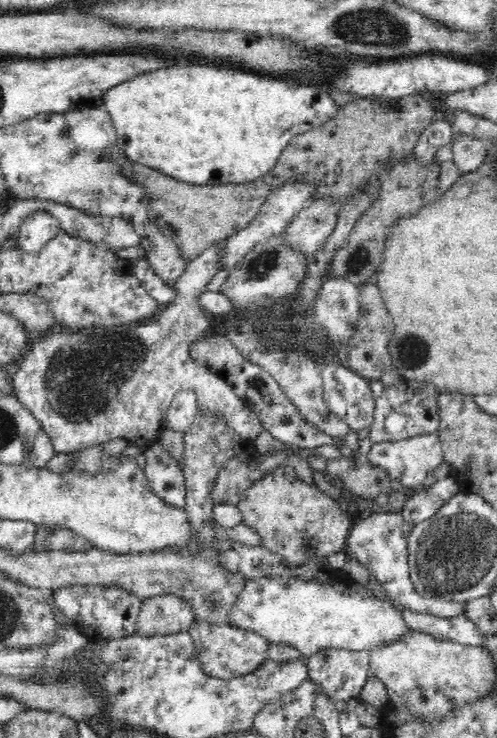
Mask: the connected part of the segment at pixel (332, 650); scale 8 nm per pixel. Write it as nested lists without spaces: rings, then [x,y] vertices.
[[[323,647],[306,659],[310,678],[320,682],[322,688],[337,702],[356,699],[360,696],[366,681],[371,676],[369,672],[370,651],[348,650],[346,647]]]

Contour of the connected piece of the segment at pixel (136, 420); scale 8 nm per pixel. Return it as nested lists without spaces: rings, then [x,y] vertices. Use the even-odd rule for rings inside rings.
[[[220,240],[213,246],[206,248],[194,262],[190,262],[183,278],[177,282],[177,293],[174,301],[168,304],[164,312],[160,312],[154,324],[138,326],[128,330],[128,334],[114,334],[114,336],[84,336],[74,332],[52,332],[44,335],[29,345],[24,353],[25,357],[19,364],[14,376],[14,387],[21,395],[22,404],[41,422],[43,429],[53,439],[58,453],[88,448],[98,442],[108,442],[117,438],[125,438],[134,444],[144,444],[147,448],[158,440],[160,430],[160,414],[169,408],[174,394],[184,388],[197,390],[199,406],[209,407],[209,410],[220,410],[232,421],[242,438],[254,439],[263,429],[259,416],[252,411],[243,399],[236,394],[235,388],[230,386],[226,378],[218,373],[211,373],[203,363],[194,361],[190,354],[190,345],[203,340],[204,332],[208,332],[210,320],[204,312],[202,296],[212,292],[211,282],[214,276],[226,269],[226,248],[228,240]]]

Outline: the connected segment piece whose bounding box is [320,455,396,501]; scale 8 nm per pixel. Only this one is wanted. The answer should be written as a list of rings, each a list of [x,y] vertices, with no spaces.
[[[339,455],[326,461],[322,474],[327,480],[338,480],[342,489],[346,489],[358,498],[376,500],[380,494],[390,494],[394,480],[388,470],[370,463],[357,464],[352,457]]]

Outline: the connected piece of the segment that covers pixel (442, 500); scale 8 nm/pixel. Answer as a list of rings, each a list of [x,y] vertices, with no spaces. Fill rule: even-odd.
[[[450,475],[428,488],[416,489],[401,514],[412,526],[433,518],[461,491],[461,486],[455,477]]]

